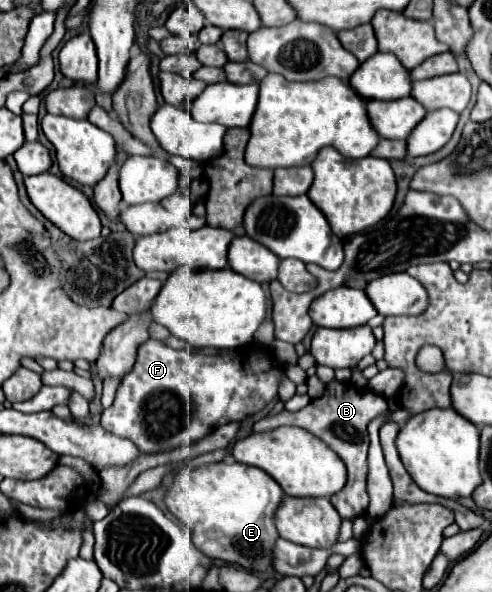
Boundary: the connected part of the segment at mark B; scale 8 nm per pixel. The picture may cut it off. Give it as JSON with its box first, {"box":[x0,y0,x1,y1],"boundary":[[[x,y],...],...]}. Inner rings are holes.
{"box":[254,380,388,520],"boundary":[[[334,380],[332,384],[326,386],[324,396],[312,400],[306,408],[302,408],[298,412],[282,410],[276,416],[266,416],[254,424],[254,432],[270,432],[280,426],[298,426],[298,428],[308,430],[310,434],[314,434],[322,442],[326,442],[346,462],[346,468],[348,468],[348,482],[336,496],[332,496],[332,504],[342,518],[354,520],[356,516],[360,516],[368,508],[368,492],[366,492],[368,430],[366,430],[366,426],[376,416],[384,414],[386,410],[388,410],[388,402],[380,394],[374,394],[372,390],[366,390],[364,394],[360,394],[352,384],[348,386],[348,384]]]}

